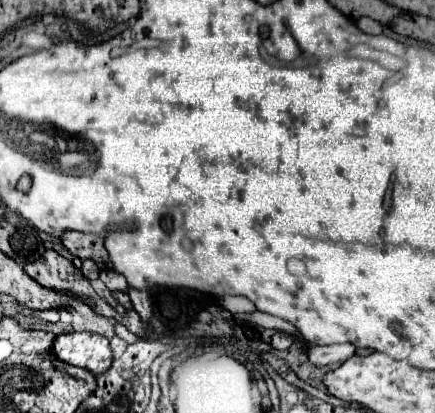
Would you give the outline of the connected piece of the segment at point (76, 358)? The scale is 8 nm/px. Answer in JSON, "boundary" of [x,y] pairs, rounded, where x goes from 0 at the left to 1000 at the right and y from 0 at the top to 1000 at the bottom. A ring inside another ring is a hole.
{"boundary":[[[147,806],[124,821],[124,864],[211,898],[216,908],[239,903],[257,879],[257,845],[248,821],[221,806]]]}

